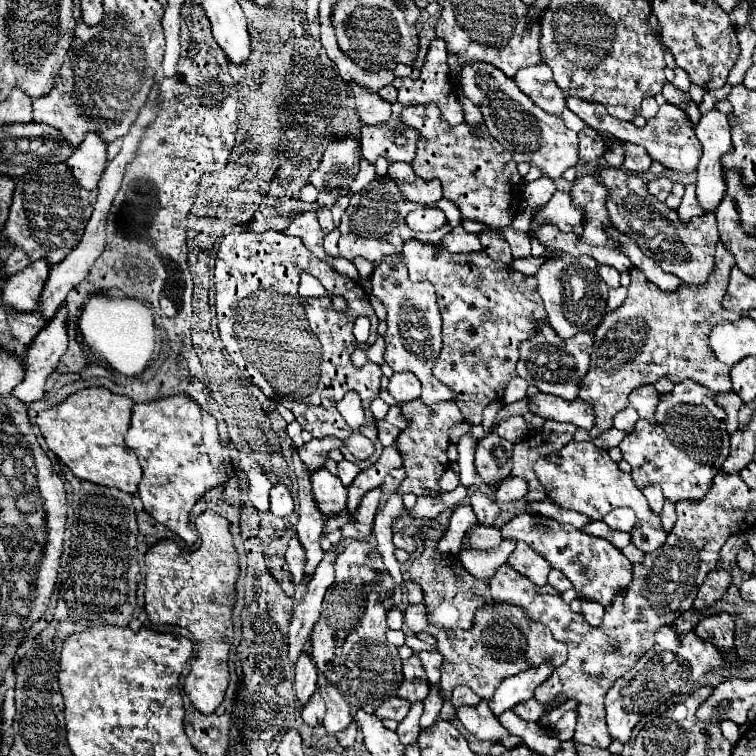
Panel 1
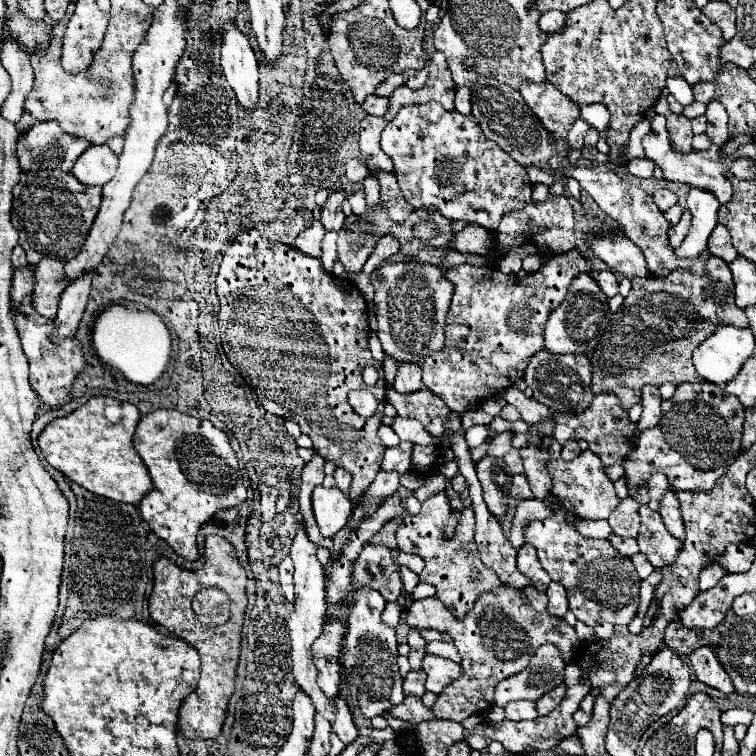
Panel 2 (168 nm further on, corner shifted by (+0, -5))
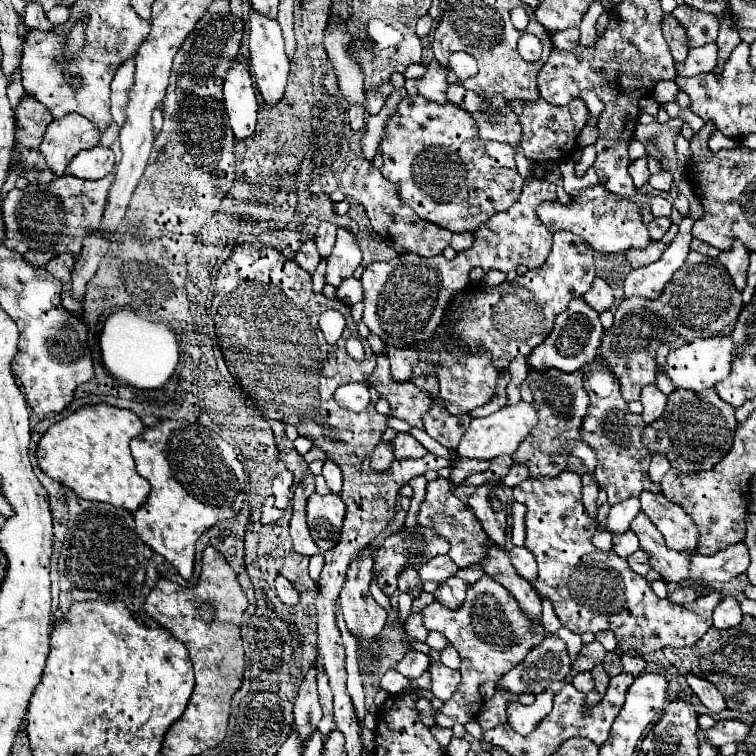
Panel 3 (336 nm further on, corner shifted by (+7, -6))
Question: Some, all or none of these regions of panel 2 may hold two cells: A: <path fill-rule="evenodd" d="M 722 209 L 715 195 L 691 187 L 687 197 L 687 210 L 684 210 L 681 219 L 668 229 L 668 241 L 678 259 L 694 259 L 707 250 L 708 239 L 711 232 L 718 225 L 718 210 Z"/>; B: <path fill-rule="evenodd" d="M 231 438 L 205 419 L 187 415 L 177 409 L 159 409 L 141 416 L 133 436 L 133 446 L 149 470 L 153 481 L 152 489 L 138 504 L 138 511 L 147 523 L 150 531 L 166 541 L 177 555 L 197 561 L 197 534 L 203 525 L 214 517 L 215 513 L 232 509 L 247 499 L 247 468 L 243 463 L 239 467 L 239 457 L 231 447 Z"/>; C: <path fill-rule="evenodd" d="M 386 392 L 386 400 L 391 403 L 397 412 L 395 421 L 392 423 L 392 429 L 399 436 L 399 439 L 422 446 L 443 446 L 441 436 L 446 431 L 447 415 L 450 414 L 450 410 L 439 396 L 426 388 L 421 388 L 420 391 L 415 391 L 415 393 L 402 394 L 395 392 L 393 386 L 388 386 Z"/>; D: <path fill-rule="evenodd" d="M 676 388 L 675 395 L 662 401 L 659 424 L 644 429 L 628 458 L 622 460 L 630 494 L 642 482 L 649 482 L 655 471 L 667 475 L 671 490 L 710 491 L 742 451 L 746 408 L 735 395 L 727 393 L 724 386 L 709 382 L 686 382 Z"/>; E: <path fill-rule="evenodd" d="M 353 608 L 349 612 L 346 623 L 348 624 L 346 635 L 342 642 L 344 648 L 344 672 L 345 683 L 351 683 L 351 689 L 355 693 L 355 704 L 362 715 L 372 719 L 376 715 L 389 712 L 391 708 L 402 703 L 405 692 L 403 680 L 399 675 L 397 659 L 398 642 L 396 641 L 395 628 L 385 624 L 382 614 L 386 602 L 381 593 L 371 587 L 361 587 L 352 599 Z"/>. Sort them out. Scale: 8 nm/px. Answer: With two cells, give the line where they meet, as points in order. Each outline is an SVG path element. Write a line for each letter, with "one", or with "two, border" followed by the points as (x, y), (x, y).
A: two, border (687, 210), (690, 212), (691, 217), (689, 227), (682, 242), (674, 249)
B: one
C: two, border (397, 416), (416, 419), (432, 435), (441, 438)
D: one
E: one

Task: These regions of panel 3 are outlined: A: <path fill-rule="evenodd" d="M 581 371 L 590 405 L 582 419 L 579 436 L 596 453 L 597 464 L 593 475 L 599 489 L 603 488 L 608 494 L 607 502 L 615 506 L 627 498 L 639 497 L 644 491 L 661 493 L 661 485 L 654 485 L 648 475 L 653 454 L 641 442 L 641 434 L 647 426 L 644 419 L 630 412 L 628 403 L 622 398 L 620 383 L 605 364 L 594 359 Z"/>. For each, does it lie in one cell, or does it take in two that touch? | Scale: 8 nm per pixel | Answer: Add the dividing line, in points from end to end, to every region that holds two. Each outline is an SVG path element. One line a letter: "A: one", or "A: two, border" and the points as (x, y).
A: one

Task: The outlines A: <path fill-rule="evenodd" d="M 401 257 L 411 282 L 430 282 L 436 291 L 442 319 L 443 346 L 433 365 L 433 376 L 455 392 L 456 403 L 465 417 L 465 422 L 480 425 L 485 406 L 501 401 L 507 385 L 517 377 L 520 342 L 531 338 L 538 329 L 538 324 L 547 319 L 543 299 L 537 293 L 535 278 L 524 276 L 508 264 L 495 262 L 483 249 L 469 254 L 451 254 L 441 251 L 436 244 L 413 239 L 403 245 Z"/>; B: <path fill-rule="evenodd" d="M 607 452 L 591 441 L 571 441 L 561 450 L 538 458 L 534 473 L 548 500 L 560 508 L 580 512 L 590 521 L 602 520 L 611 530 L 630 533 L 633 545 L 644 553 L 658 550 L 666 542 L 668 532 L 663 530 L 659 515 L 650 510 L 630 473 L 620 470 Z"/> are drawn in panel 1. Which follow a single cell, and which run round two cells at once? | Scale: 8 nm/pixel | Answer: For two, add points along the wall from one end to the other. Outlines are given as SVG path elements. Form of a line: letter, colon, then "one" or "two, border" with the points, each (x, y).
A: one
B: two, border (601, 519), (611, 509), (628, 506), (633, 510), (636, 518), (630, 533)

